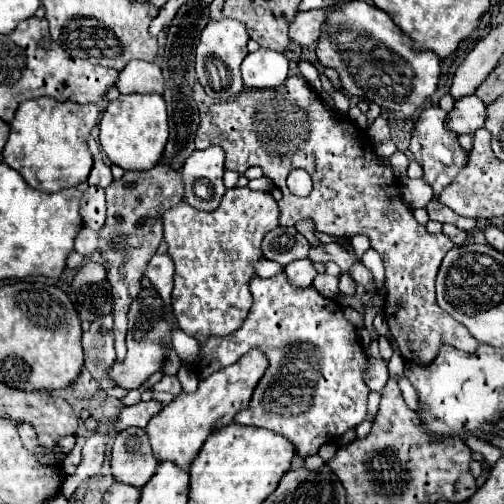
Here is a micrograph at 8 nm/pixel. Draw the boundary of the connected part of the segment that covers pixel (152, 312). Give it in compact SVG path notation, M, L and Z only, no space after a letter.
M144 290L142 296L138 298L138 302L130 308L130 328L128 328L128 336L126 336L126 346L128 346L128 352L124 356L124 360L116 360L110 370L108 370L108 376L110 380L124 388L124 390L134 390L134 388L140 388L154 372L162 370L162 364L164 364L164 354L168 352L168 348L172 346L172 340L170 340L170 330L172 330L172 324L164 320L164 312L162 312L162 300L160 296L152 296L150 290Z

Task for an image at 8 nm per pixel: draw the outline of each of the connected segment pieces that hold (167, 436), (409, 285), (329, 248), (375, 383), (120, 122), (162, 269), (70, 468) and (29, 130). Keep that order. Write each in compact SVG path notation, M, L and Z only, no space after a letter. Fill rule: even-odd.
M250 350L238 362L234 362L234 364L214 372L206 380L202 380L194 394L182 392L180 396L176 396L146 426L146 434L148 434L150 446L152 446L154 458L160 462L170 460L176 466L180 466L182 470L188 470L192 460L196 458L198 450L206 442L206 438L212 432L232 424L234 416L238 412L242 412L244 408L248 408L252 392L254 392L258 380L262 378L264 370L266 370L266 358L262 356L262 352Z
M288 76L284 84L278 88L250 88L240 92L232 102L214 102L198 82L194 84L192 98L198 104L200 112L200 126L194 138L196 150L204 150L208 146L220 146L226 154L226 170L246 172L250 166L262 168L264 176L274 182L276 188L282 190L280 206L280 226L288 228L294 226L298 220L312 218L318 232L326 232L338 238L352 238L356 234L364 234L370 238L370 248L376 250L386 266L386 302L384 302L384 318L390 328L392 338L396 340L402 356L408 362L418 366L428 366L436 358L440 346L448 344L464 352L474 352L478 348L478 340L466 332L466 326L458 324L452 316L448 316L436 302L434 294L434 278L438 274L440 262L444 254L454 246L454 242L440 234L430 234L422 224L416 222L412 210L402 202L400 180L394 176L390 162L382 160L374 152L374 144L370 136L360 130L350 118L330 114L332 110L326 108L322 98L310 88L310 84L302 76ZM304 168L312 178L312 192L306 198L294 196L288 186L286 178L292 170Z
M318 244L318 246L310 246L310 254L308 256L314 262L336 262L342 268L342 274L346 274L348 266L358 260L354 254L348 254L340 244Z
M366 354L366 358L368 358L368 370L364 372L364 382L372 392L380 392L388 382L386 360L372 358L370 354Z
M128 94L108 104L100 120L100 146L108 160L128 170L150 170L160 160L168 140L168 112L162 94Z
M154 254L146 268L146 278L150 278L154 288L158 288L158 294L162 296L162 300L170 300L172 276L174 276L174 262L170 260L170 256Z
M77 437L73 450L65 455L62 467L68 475L72 475L81 461L82 448L86 442L84 437Z
M50 98L28 100L20 104L12 124L10 136L4 146L4 162L18 170L24 180L42 192L60 192L64 188L78 186L84 182L92 170L92 154L86 146L94 124L98 122L96 104L74 104L74 102L56 102Z

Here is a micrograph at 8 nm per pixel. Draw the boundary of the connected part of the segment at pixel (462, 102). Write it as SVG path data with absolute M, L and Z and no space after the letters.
M466 96L456 100L454 108L446 116L446 128L454 134L474 134L478 128L482 128L486 120L486 106L478 96Z

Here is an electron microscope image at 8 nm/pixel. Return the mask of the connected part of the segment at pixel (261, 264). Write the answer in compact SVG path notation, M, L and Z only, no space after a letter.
M258 260L258 262L254 264L254 270L256 270L258 276L274 276L274 274L278 274L278 272L284 270L284 268L282 268L280 264L270 262L270 260Z

